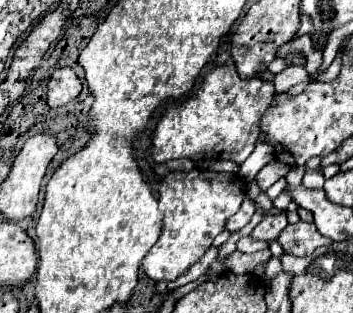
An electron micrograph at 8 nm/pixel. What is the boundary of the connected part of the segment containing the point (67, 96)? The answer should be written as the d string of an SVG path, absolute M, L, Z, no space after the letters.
M72 68L56 70L48 80L48 106L58 108L72 102L82 90L82 84Z

